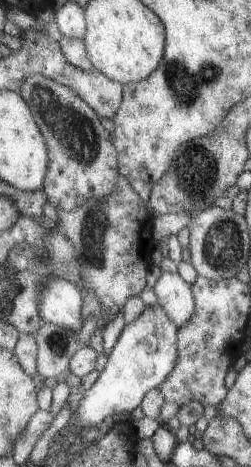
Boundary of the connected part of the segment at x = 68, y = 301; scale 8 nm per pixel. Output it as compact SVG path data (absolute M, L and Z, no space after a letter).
M64 277L54 278L43 290L40 310L45 323L54 323L62 328L70 328L74 332L82 330L82 288Z

